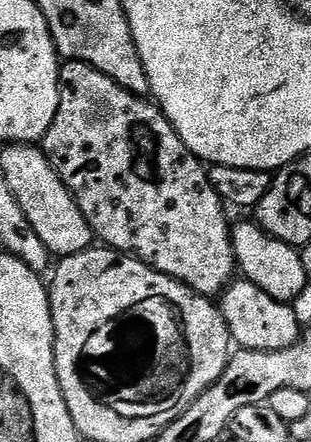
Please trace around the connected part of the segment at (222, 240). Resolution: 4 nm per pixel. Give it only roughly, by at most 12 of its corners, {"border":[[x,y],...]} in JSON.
{"border":[[60,67],[40,146],[99,244],[218,297],[232,223],[161,107]]}

